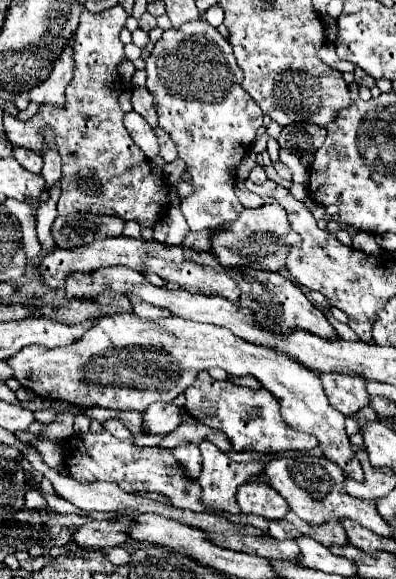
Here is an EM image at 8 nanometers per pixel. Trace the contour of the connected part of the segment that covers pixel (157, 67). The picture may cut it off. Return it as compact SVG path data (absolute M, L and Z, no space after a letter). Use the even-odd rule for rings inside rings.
M205 18L187 22L181 30L165 30L161 40L155 44L151 56L147 58L147 90L155 98L155 108L159 116L159 128L169 132L171 140L177 144L179 158L187 164L189 174L193 176L191 184L195 192L181 202L181 212L191 230L203 230L227 224L239 218L243 206L235 196L237 166L241 158L251 148L251 142L257 136L257 130L263 124L263 110L253 102L253 98L241 88L243 72L235 62L231 44L223 38L217 28L213 28Z

